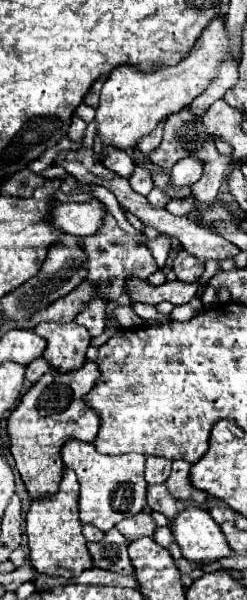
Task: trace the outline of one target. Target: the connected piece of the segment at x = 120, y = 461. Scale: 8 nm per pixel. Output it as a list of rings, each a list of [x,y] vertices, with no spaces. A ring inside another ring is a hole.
[[[70,440],[60,452],[64,468],[70,468],[78,476],[80,484],[80,522],[92,524],[102,532],[114,528],[120,520],[130,518],[144,510],[144,492],[148,488],[144,480],[144,456],[124,454],[124,456],[104,456],[98,454],[94,444],[84,444],[80,440]]]

